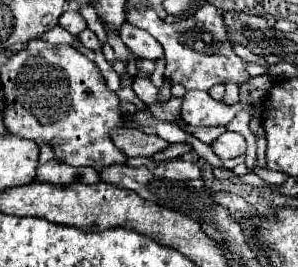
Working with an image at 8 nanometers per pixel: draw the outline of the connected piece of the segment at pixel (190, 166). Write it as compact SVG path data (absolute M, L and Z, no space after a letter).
M185 160L161 162L159 166L153 168L153 174L157 178L167 178L167 180L193 180L201 176L199 168L193 162L185 162Z

